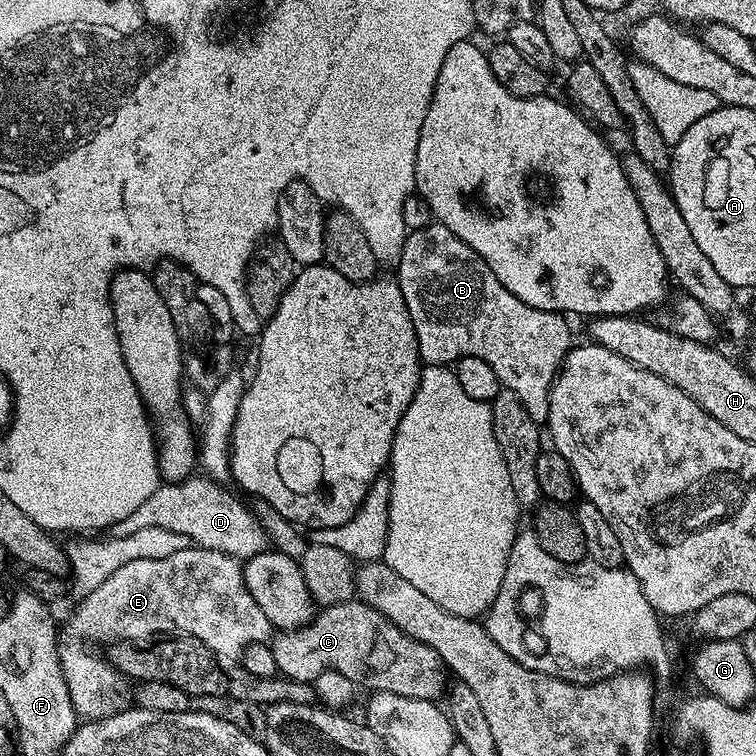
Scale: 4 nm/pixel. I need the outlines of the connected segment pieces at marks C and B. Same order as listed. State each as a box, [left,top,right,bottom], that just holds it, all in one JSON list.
[[270,598,449,702],[398,223,574,425]]

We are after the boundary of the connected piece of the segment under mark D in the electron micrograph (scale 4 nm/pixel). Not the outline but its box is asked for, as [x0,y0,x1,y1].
[109,474,270,562]

